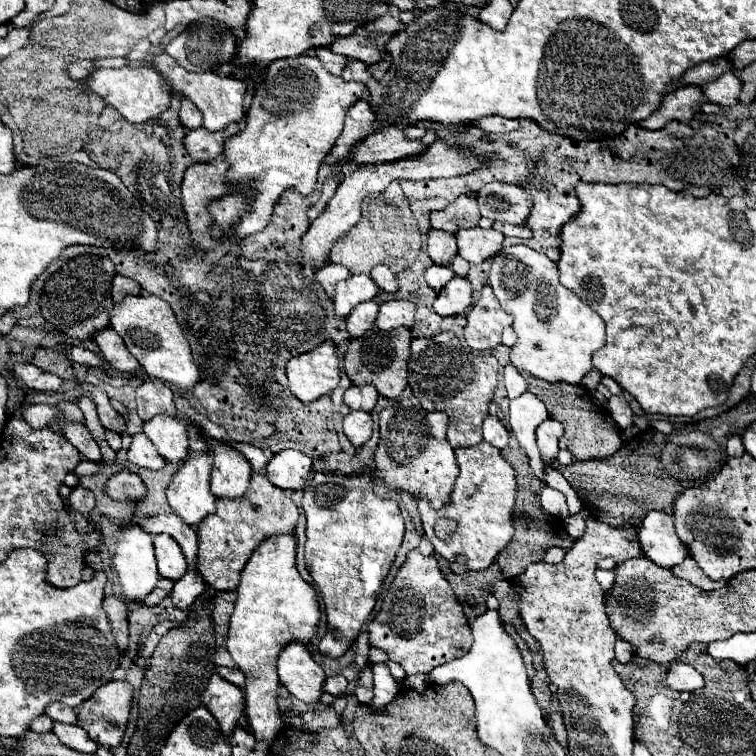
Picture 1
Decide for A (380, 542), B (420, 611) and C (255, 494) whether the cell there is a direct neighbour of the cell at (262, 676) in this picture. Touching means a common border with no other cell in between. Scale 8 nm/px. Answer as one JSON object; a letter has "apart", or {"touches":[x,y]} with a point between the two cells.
{"A":{"touches":[317,592]},"B":"apart","C":{"touches":[253,553]}}

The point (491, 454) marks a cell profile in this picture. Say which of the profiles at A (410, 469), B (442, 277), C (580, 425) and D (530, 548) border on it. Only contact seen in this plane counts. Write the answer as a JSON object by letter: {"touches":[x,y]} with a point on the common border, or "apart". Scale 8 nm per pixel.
{"A":{"touches":[454,481]},"B":"apart","C":"apart","D":{"touches":[514,502]}}

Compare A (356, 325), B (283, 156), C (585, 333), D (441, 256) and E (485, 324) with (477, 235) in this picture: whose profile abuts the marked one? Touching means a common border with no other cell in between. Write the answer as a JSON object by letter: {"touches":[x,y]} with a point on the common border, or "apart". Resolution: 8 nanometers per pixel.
{"A":"apart","B":"apart","C":{"touches":[496,253]},"D":{"touches":[456,244]},"E":"apart"}

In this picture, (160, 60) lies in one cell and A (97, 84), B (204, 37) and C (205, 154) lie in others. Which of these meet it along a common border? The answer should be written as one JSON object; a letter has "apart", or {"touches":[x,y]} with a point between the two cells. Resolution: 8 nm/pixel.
{"A":{"touches":[162,79]},"B":{"touches":[191,71]},"C":{"touches":[220,129]}}

